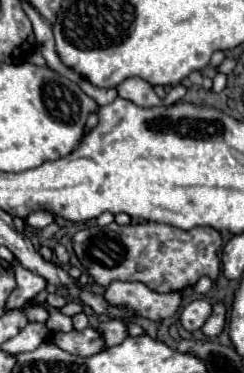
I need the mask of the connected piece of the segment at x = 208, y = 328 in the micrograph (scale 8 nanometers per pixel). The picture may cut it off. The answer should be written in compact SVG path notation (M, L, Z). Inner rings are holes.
M219 301L213 305L213 313L209 315L209 319L201 327L201 331L207 337L217 337L223 331L223 327L225 327L225 305Z

